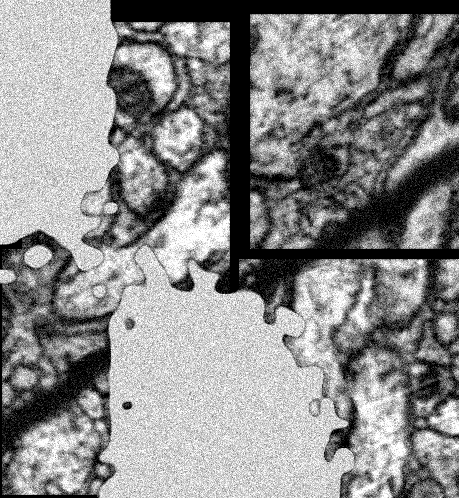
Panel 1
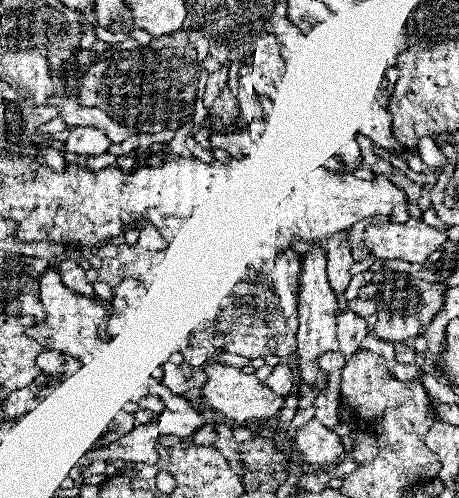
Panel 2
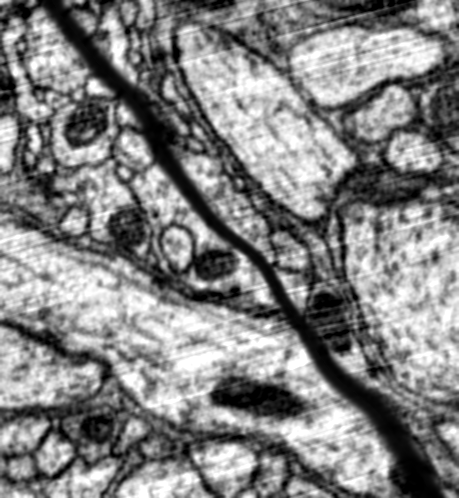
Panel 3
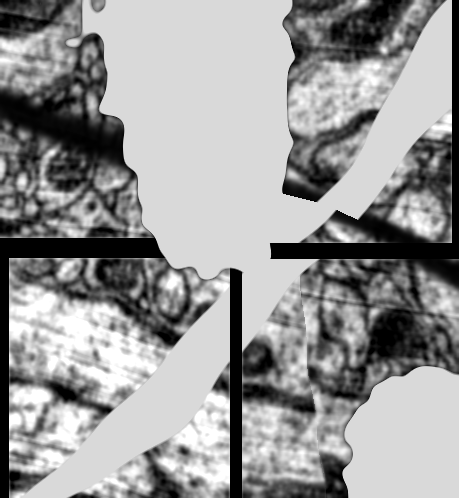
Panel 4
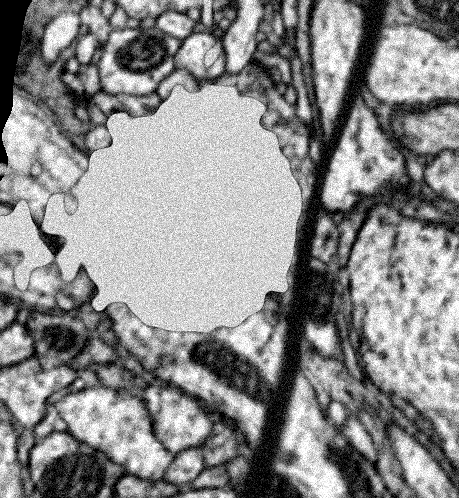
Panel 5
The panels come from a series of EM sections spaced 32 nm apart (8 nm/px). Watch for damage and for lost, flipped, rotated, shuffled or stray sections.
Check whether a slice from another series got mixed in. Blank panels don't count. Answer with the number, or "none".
2

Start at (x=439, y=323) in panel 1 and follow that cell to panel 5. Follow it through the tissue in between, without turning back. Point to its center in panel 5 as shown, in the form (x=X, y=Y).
(x=112, y=376)

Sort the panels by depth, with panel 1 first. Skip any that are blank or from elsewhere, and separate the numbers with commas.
1, 4, 5, 3

